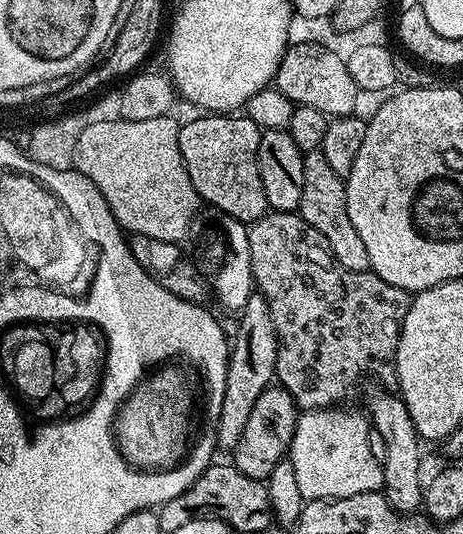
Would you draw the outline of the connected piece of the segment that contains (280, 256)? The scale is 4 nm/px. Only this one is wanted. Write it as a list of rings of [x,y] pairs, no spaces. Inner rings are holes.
[[[266,211],[248,226],[248,231],[255,289],[267,299],[277,332],[276,380],[295,399],[298,410],[327,409],[344,402],[341,400],[351,396],[361,377],[368,373],[381,381],[392,382],[397,344],[411,300],[409,290],[379,279],[372,271],[347,271],[329,250],[325,238],[302,219],[300,212]]]

